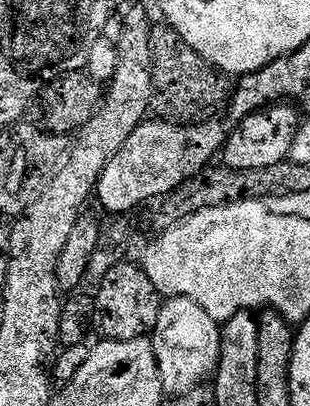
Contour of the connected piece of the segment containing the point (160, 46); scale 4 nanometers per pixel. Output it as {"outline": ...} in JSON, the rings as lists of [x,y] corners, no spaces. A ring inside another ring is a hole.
{"outline":[[[169,25],[155,26],[150,32],[152,53],[154,54],[154,93],[152,111],[159,119],[167,123],[189,125],[201,120],[213,107],[227,102],[231,94],[231,84],[227,76],[212,66],[188,41],[179,37]]]}

